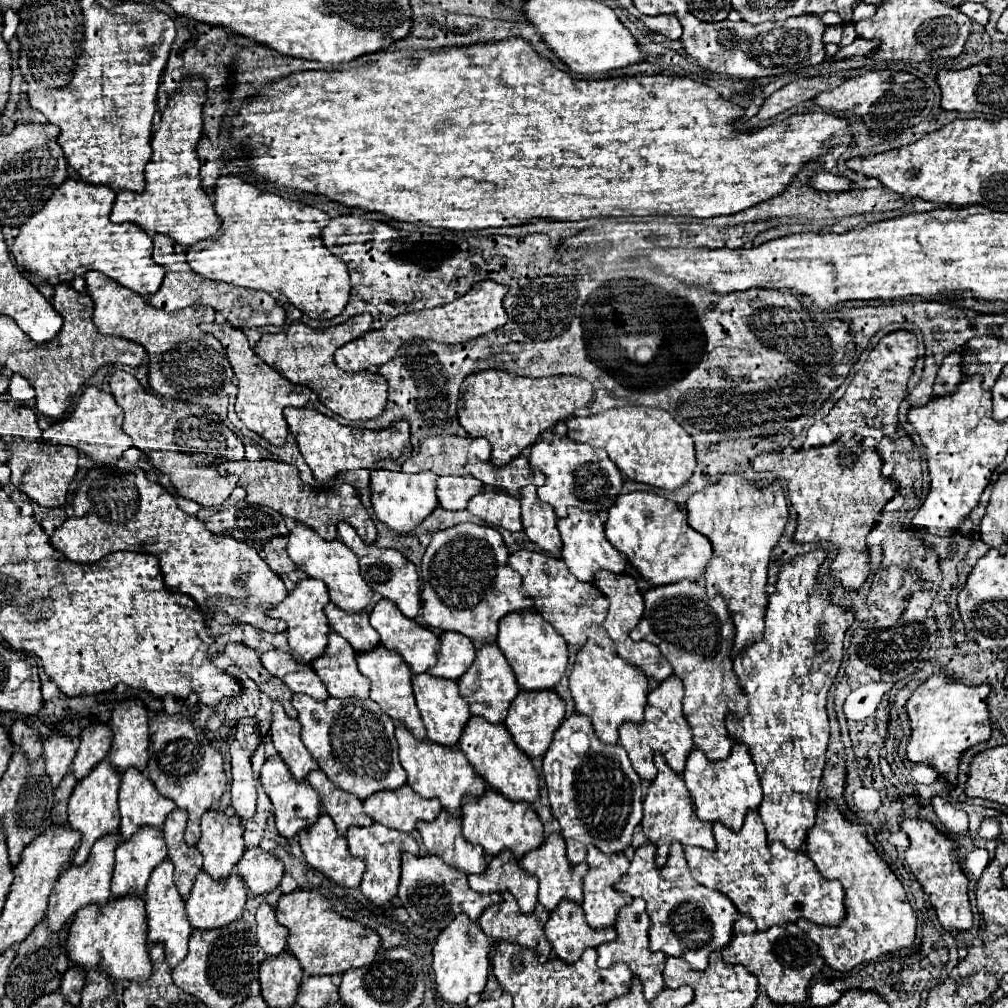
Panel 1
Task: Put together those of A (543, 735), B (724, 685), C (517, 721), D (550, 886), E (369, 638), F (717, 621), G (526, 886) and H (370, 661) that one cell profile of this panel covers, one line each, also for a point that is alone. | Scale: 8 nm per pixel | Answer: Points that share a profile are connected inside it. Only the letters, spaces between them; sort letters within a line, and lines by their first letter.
A C
B F
D
E
G
H

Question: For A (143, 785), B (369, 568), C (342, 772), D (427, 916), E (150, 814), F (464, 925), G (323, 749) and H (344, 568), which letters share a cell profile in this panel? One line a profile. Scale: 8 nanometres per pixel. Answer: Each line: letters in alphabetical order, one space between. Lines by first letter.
A E
B
C G
D
F
H

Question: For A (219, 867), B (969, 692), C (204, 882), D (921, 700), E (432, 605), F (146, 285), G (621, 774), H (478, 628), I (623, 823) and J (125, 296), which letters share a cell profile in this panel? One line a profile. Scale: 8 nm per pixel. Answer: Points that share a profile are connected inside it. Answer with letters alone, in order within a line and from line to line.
A
B D
C
E H
F
G I
J

